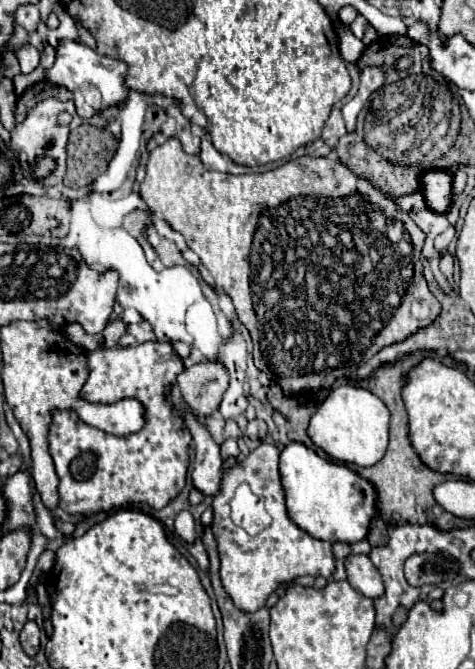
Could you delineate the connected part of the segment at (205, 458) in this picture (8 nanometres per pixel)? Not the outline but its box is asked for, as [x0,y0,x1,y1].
[181,409,221,495]

